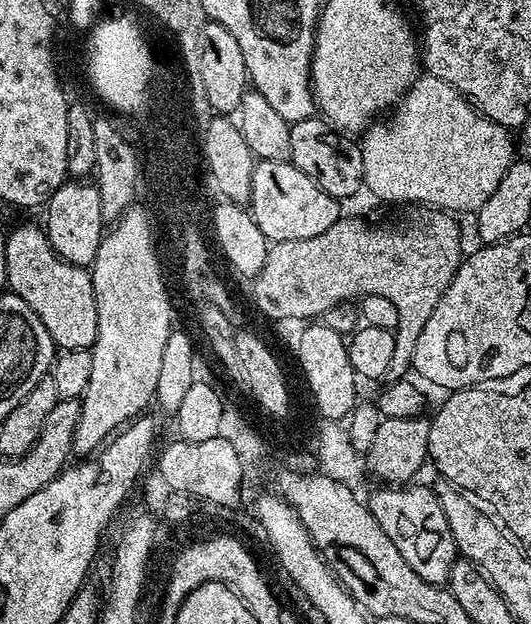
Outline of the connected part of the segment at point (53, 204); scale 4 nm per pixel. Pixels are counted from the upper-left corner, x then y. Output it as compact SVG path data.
M80 180L67 181L52 193L44 211L44 229L55 252L71 264L91 267L104 237L103 208L96 186Z

